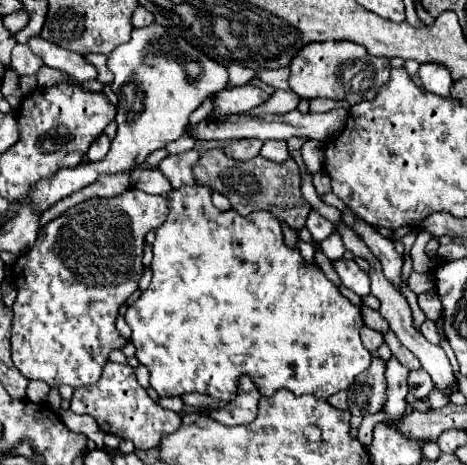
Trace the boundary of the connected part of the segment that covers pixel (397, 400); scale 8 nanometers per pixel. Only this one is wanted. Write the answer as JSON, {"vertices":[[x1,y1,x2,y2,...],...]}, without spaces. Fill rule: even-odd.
{"vertices":[[393,356,385,364,385,378,387,378,387,404,383,412,391,416,401,416,407,408,405,396,407,396,407,376,409,368,405,368,401,362,397,362]]}

